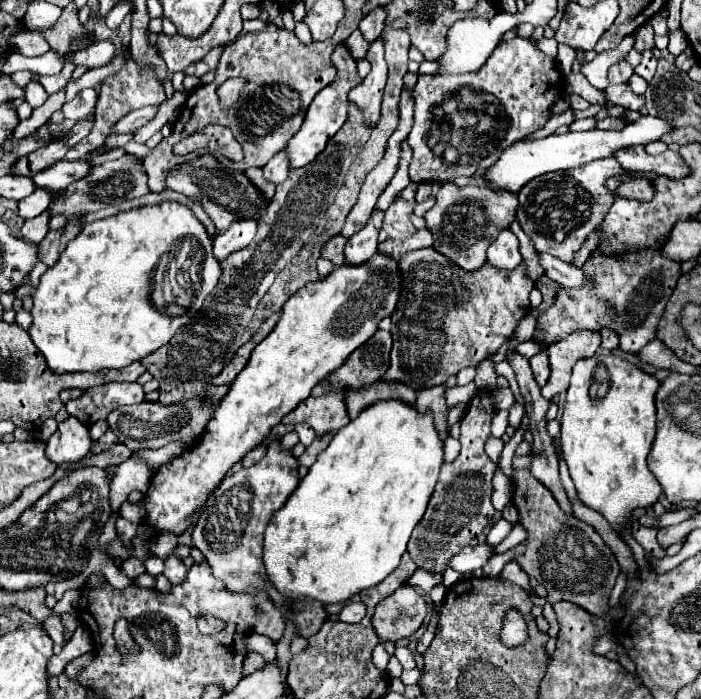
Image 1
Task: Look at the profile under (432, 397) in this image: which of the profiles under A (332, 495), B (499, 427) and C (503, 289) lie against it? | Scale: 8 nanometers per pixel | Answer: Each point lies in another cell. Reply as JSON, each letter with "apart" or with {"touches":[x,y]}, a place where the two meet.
{"A":{"touches":[433,419]},"B":"apart","C":{"touches":[430,386]}}

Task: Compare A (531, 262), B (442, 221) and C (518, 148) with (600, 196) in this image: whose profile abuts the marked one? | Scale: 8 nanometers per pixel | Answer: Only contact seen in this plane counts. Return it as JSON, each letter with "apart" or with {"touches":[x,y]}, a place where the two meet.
{"A":{"touches":[527,234]},"B":{"touches":[517,205]},"C":{"touches":[563,171]}}

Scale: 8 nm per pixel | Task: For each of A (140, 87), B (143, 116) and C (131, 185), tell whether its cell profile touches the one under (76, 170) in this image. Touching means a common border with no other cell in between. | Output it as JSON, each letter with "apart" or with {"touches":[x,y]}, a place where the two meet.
{"A":{"touches":[72,160]},"B":"apart","C":{"touches":[79,179]}}

